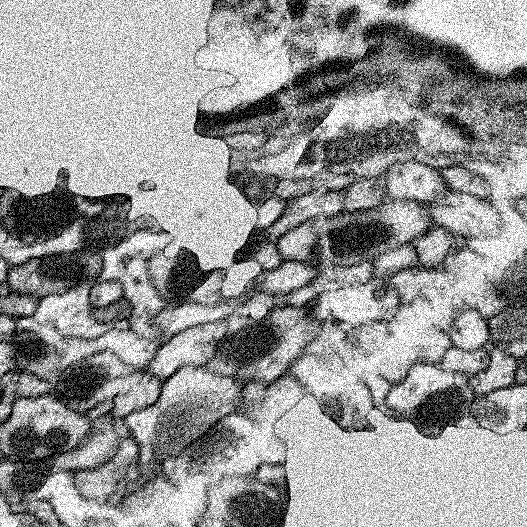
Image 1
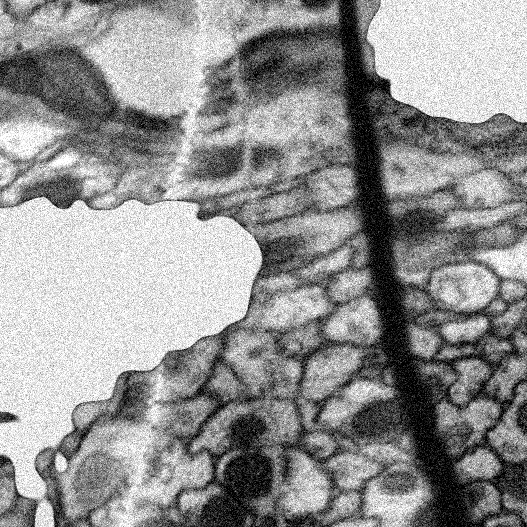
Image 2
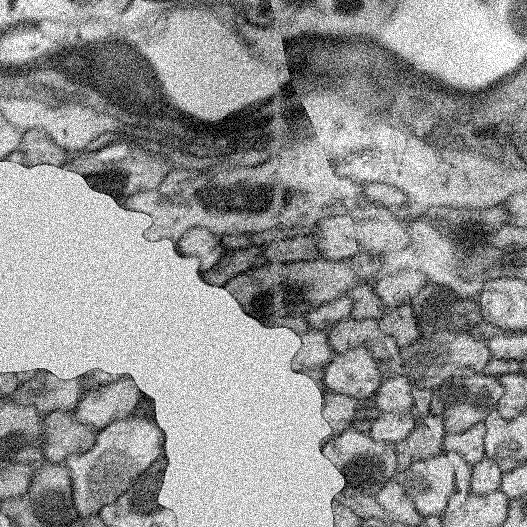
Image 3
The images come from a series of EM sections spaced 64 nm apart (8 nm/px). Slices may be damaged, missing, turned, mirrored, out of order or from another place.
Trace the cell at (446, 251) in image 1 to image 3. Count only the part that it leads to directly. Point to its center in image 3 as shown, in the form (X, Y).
(366, 303)

